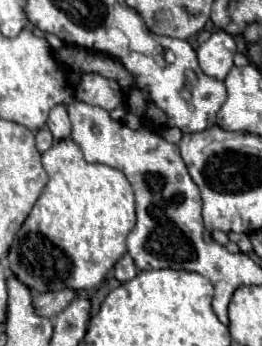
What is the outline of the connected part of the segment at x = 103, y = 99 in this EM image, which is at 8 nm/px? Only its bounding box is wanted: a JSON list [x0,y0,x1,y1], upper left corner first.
[76,73,124,111]

